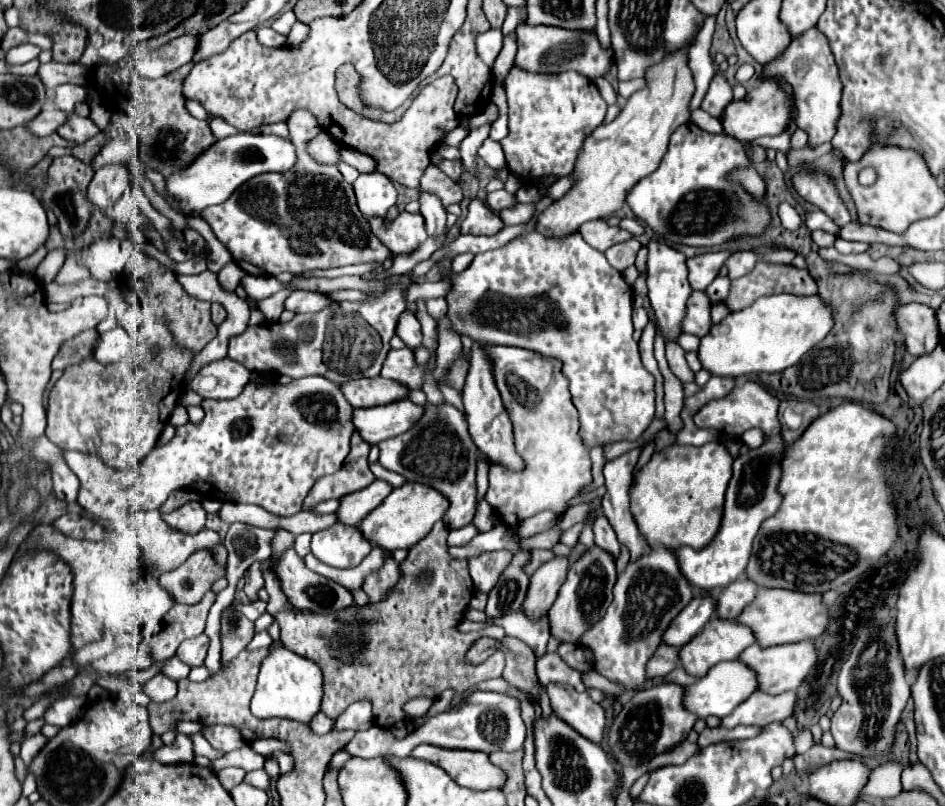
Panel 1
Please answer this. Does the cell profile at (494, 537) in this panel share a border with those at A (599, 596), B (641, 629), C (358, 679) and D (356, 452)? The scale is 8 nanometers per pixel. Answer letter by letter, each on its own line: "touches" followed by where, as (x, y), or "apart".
A: apart
B: apart
C: touches (454, 556)
D: apart

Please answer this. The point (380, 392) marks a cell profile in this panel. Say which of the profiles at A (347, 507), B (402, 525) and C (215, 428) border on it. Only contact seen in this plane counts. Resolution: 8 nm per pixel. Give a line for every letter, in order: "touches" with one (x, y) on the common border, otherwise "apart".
A: apart
B: apart
C: touches (345, 397)

